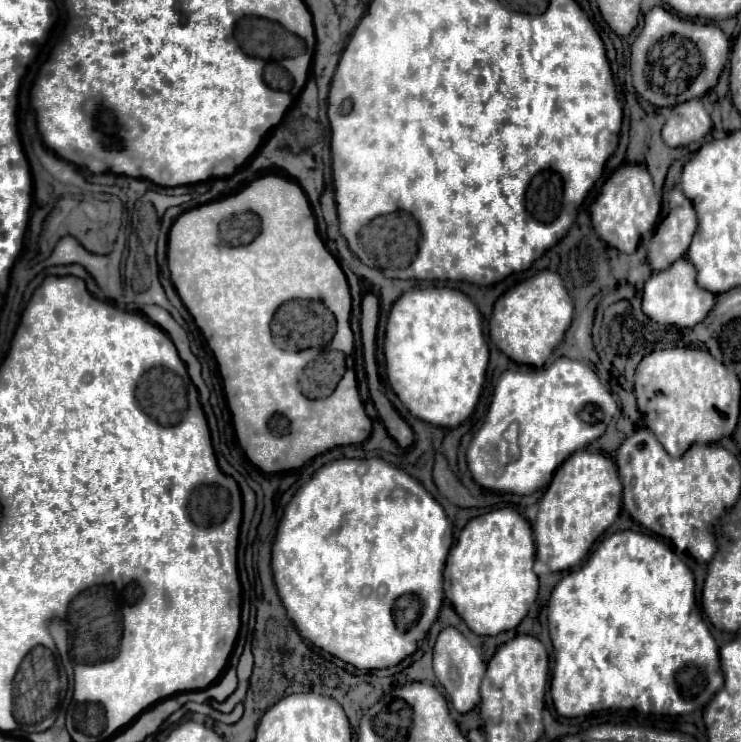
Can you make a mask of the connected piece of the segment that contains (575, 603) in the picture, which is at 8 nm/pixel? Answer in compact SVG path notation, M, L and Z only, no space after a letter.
M621 531L601 541L587 563L565 575L549 599L549 633L555 647L551 697L563 717L603 709L635 709L655 715L683 715L701 709L723 687L719 647L695 603L693 571L673 549L649 535Z

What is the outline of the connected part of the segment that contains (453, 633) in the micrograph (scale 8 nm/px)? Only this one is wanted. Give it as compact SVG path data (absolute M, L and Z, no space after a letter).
M445 627L439 633L437 643L433 647L433 671L435 671L435 677L439 679L439 683L445 687L447 695L451 697L453 707L459 713L469 713L479 703L479 685L485 675L485 669L487 669L487 665L481 659L481 655L455 627Z

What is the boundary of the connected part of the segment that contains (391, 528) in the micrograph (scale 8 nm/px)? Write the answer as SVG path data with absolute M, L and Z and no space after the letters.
M379 457L337 459L317 469L313 477L299 487L299 491L293 495L293 499L285 507L285 513L279 523L277 537L272 546L271 569L278 595L287 609L287 616L292 623L295 623L300 636L307 643L321 647L323 651L339 657L345 663L355 665L357 669L385 669L413 655L417 649L417 643L427 635L429 627L437 619L437 613L444 600L443 570L453 543L453 531L443 507L427 493L427 489L417 479L413 479L399 467L393 467Z

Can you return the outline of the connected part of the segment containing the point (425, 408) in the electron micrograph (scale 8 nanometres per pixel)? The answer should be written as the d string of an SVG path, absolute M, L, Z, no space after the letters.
M449 287L414 288L393 303L385 333L386 372L389 385L411 415L431 425L457 427L473 413L479 401L487 361L489 349L481 331L481 315L465 293Z

